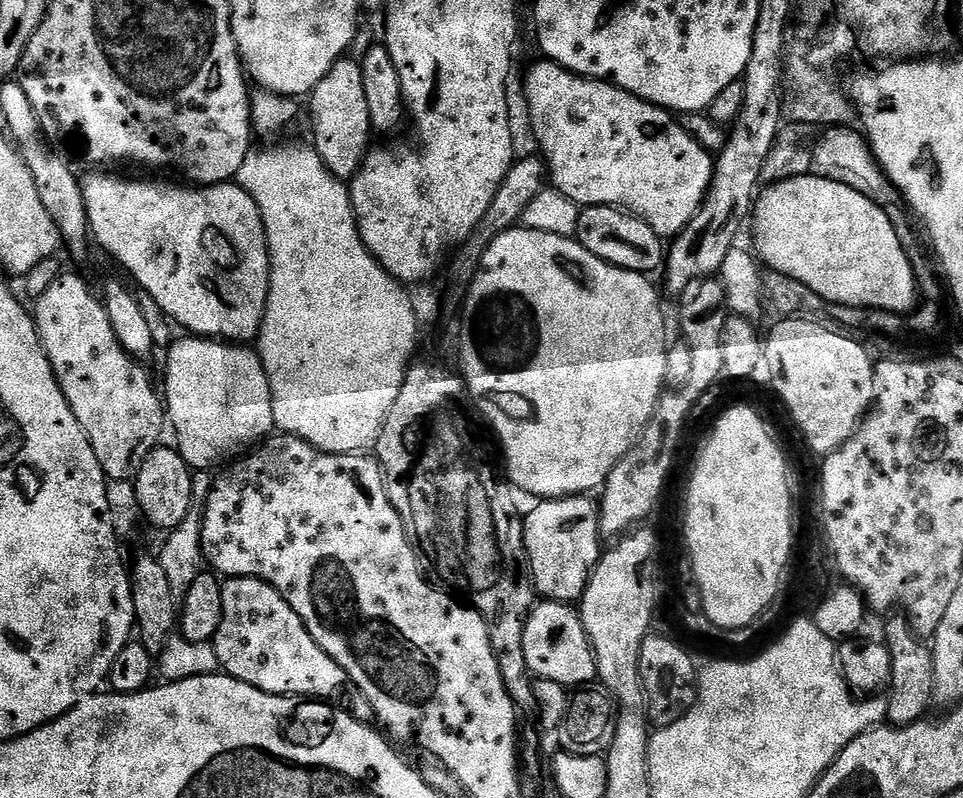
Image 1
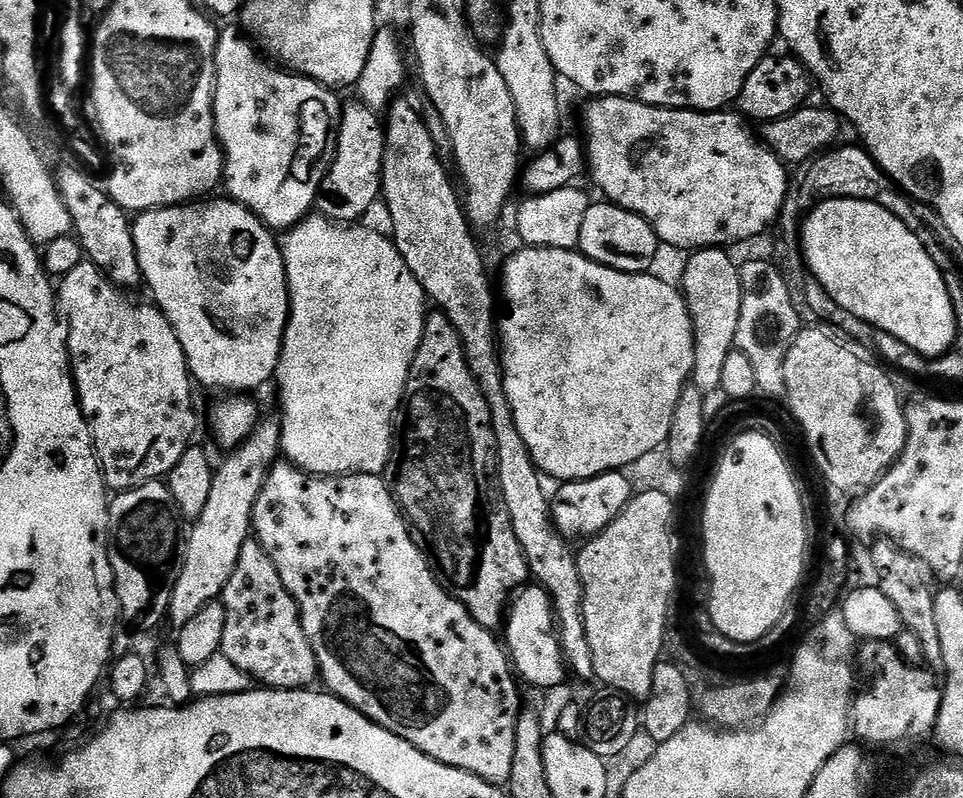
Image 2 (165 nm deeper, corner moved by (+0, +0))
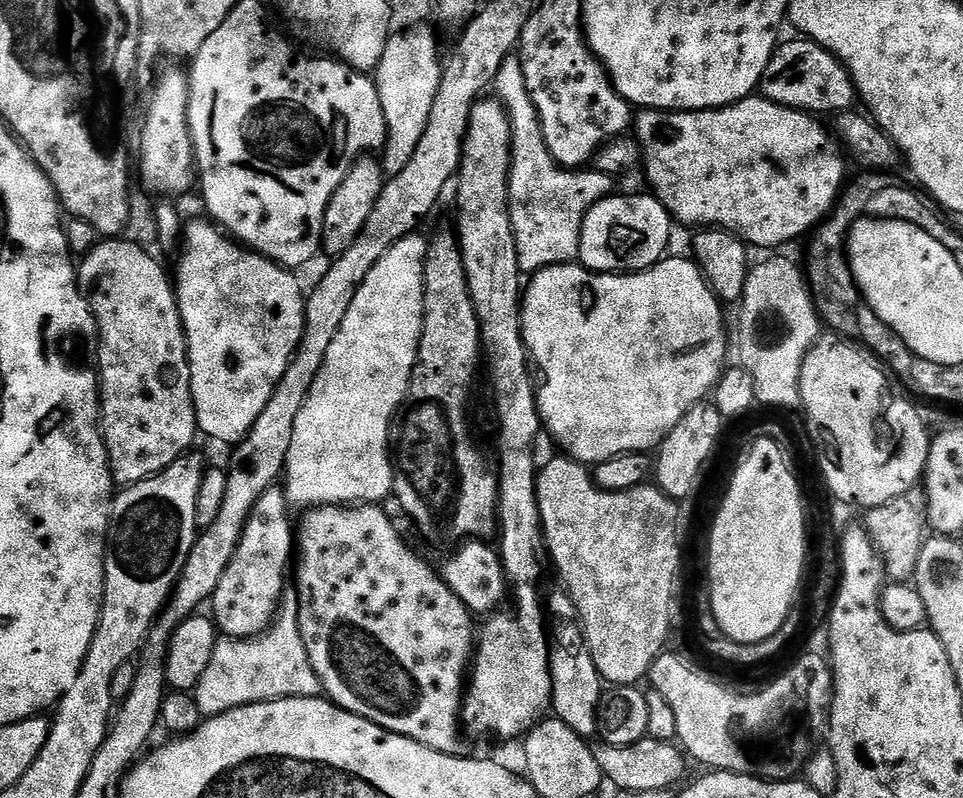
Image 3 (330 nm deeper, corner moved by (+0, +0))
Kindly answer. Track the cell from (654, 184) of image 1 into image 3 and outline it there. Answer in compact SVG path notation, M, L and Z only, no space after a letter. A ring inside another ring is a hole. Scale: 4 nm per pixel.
M753 94L737 104L707 108L705 112L637 111L634 139L640 144L642 169L652 187L651 195L662 202L677 225L689 224L692 230L723 228L753 249L776 250L782 243L807 237L836 207L846 184L845 153L833 133L816 120L815 115Z

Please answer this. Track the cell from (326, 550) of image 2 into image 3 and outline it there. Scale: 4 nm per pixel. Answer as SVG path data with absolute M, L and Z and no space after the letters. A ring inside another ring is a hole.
M326 504L313 508L307 513L304 525L298 528L298 559L294 564L294 591L300 605L300 629L302 642L306 642L306 650L310 654L310 662L318 674L327 699L354 713L355 716L366 718L388 732L410 738L427 748L445 752L455 756L461 751L460 726L462 727L462 705L466 700L466 677L474 660L478 647L478 624L475 624L473 613L464 604L454 590L442 579L441 573L436 572L400 537L398 529L392 525L392 520L383 512L383 507L374 504L359 506L341 506Z

